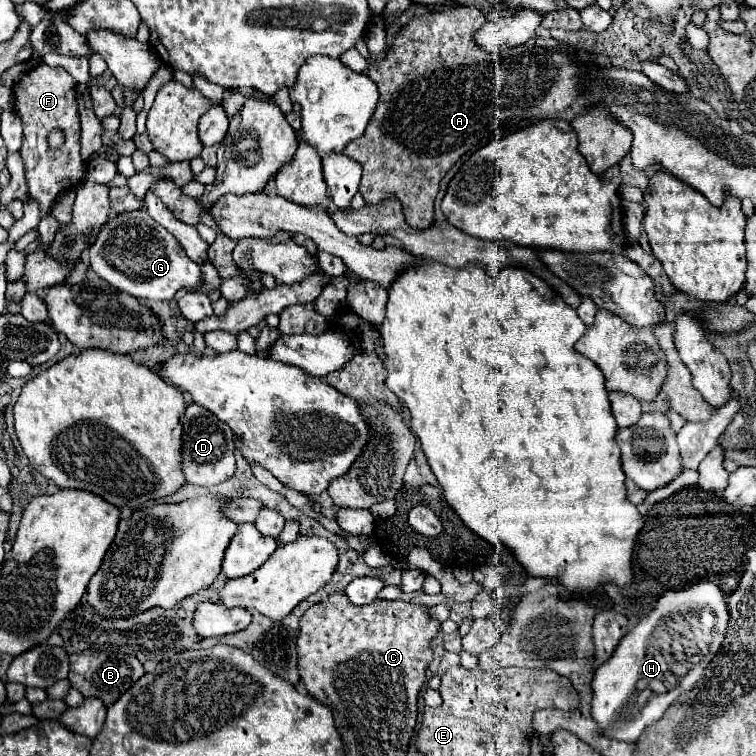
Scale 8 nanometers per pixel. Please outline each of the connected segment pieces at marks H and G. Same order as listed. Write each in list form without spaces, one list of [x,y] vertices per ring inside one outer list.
[[[697,581],[683,589],[665,591],[659,597],[655,609],[647,617],[643,617],[639,625],[621,639],[613,657],[605,665],[601,665],[601,669],[593,673],[591,717],[599,725],[601,735],[609,739],[617,739],[617,741],[635,743],[639,735],[645,731],[645,727],[659,721],[665,709],[683,691],[693,689],[693,685],[701,679],[705,665],[717,655],[717,649],[721,649],[721,641],[725,639],[725,629],[729,619],[725,601],[727,601],[727,595],[711,581]]]
[[[145,209],[133,211],[133,213],[121,213],[121,217],[111,217],[101,227],[97,241],[89,249],[89,257],[91,257],[91,269],[101,279],[105,279],[111,287],[121,289],[121,291],[135,295],[139,299],[149,299],[149,301],[165,299],[165,301],[169,301],[175,297],[175,293],[179,289],[199,289],[203,285],[201,267],[185,255],[185,251],[177,243],[177,239],[167,229],[163,229],[157,221],[153,221]]]

